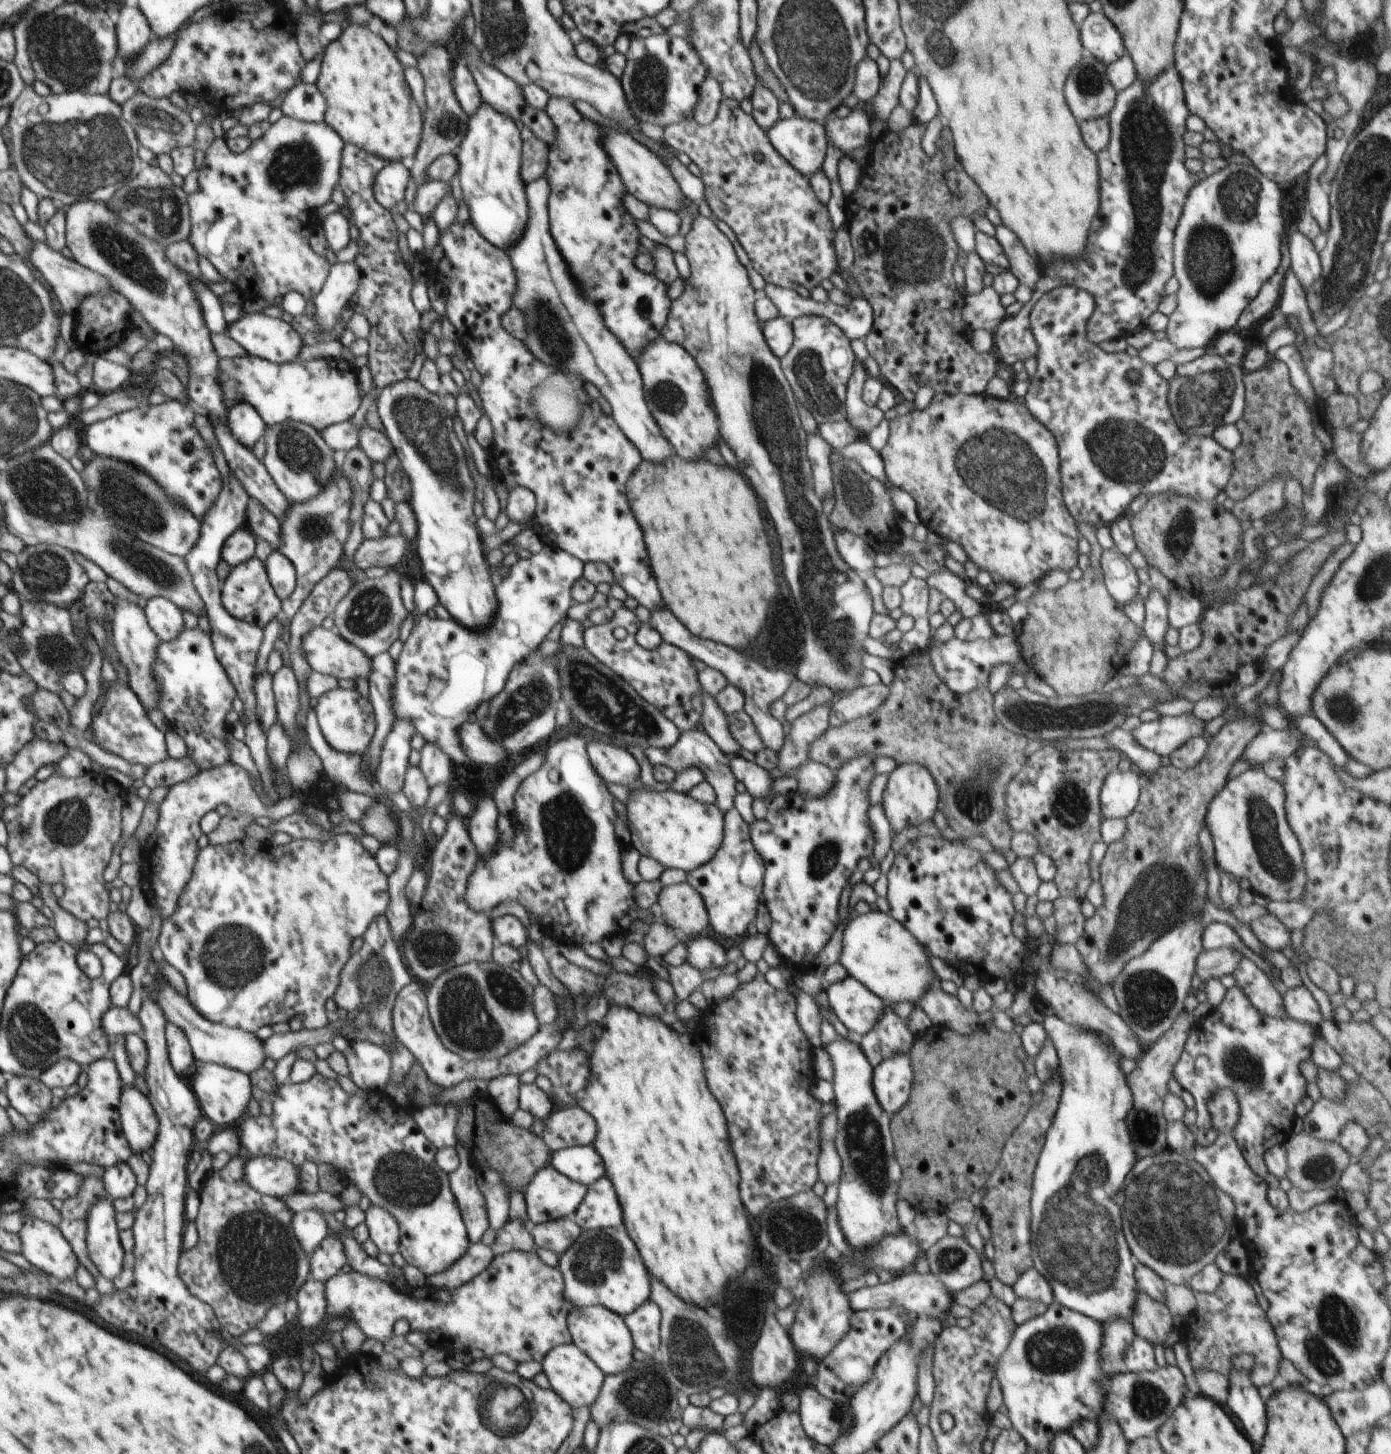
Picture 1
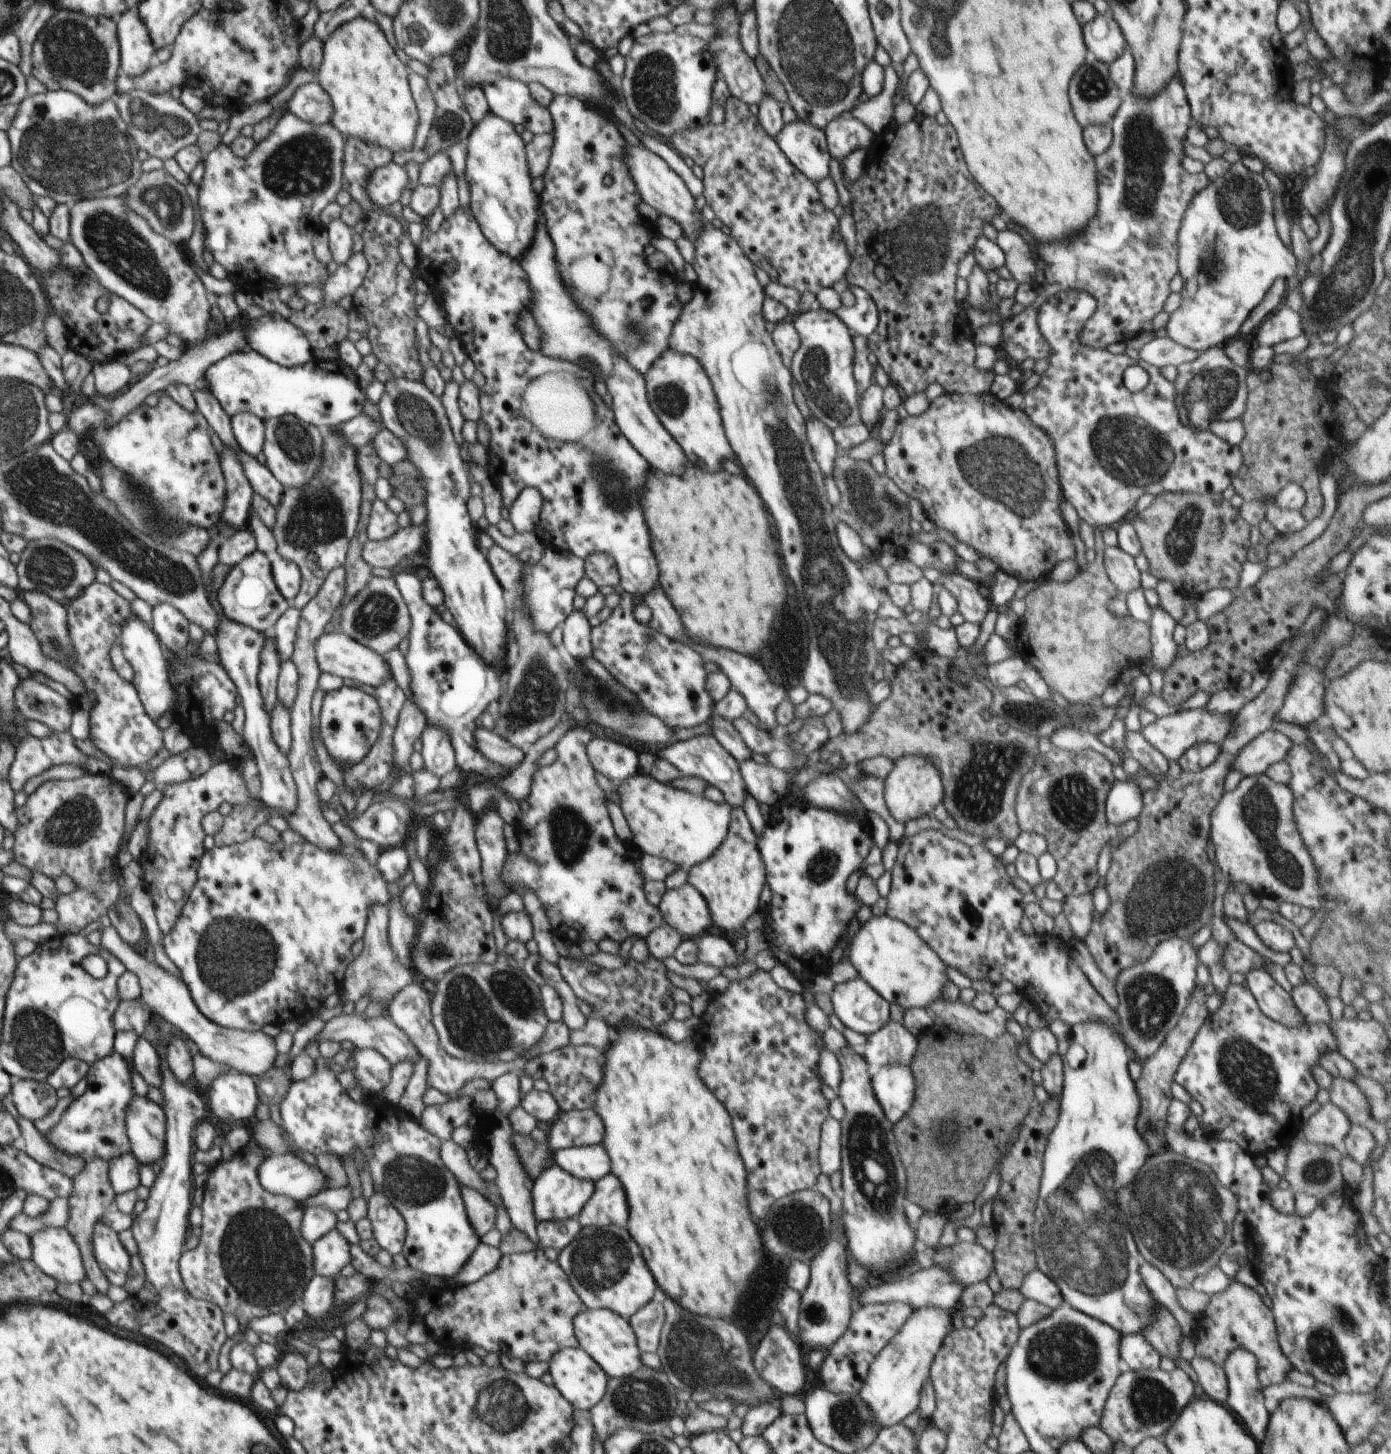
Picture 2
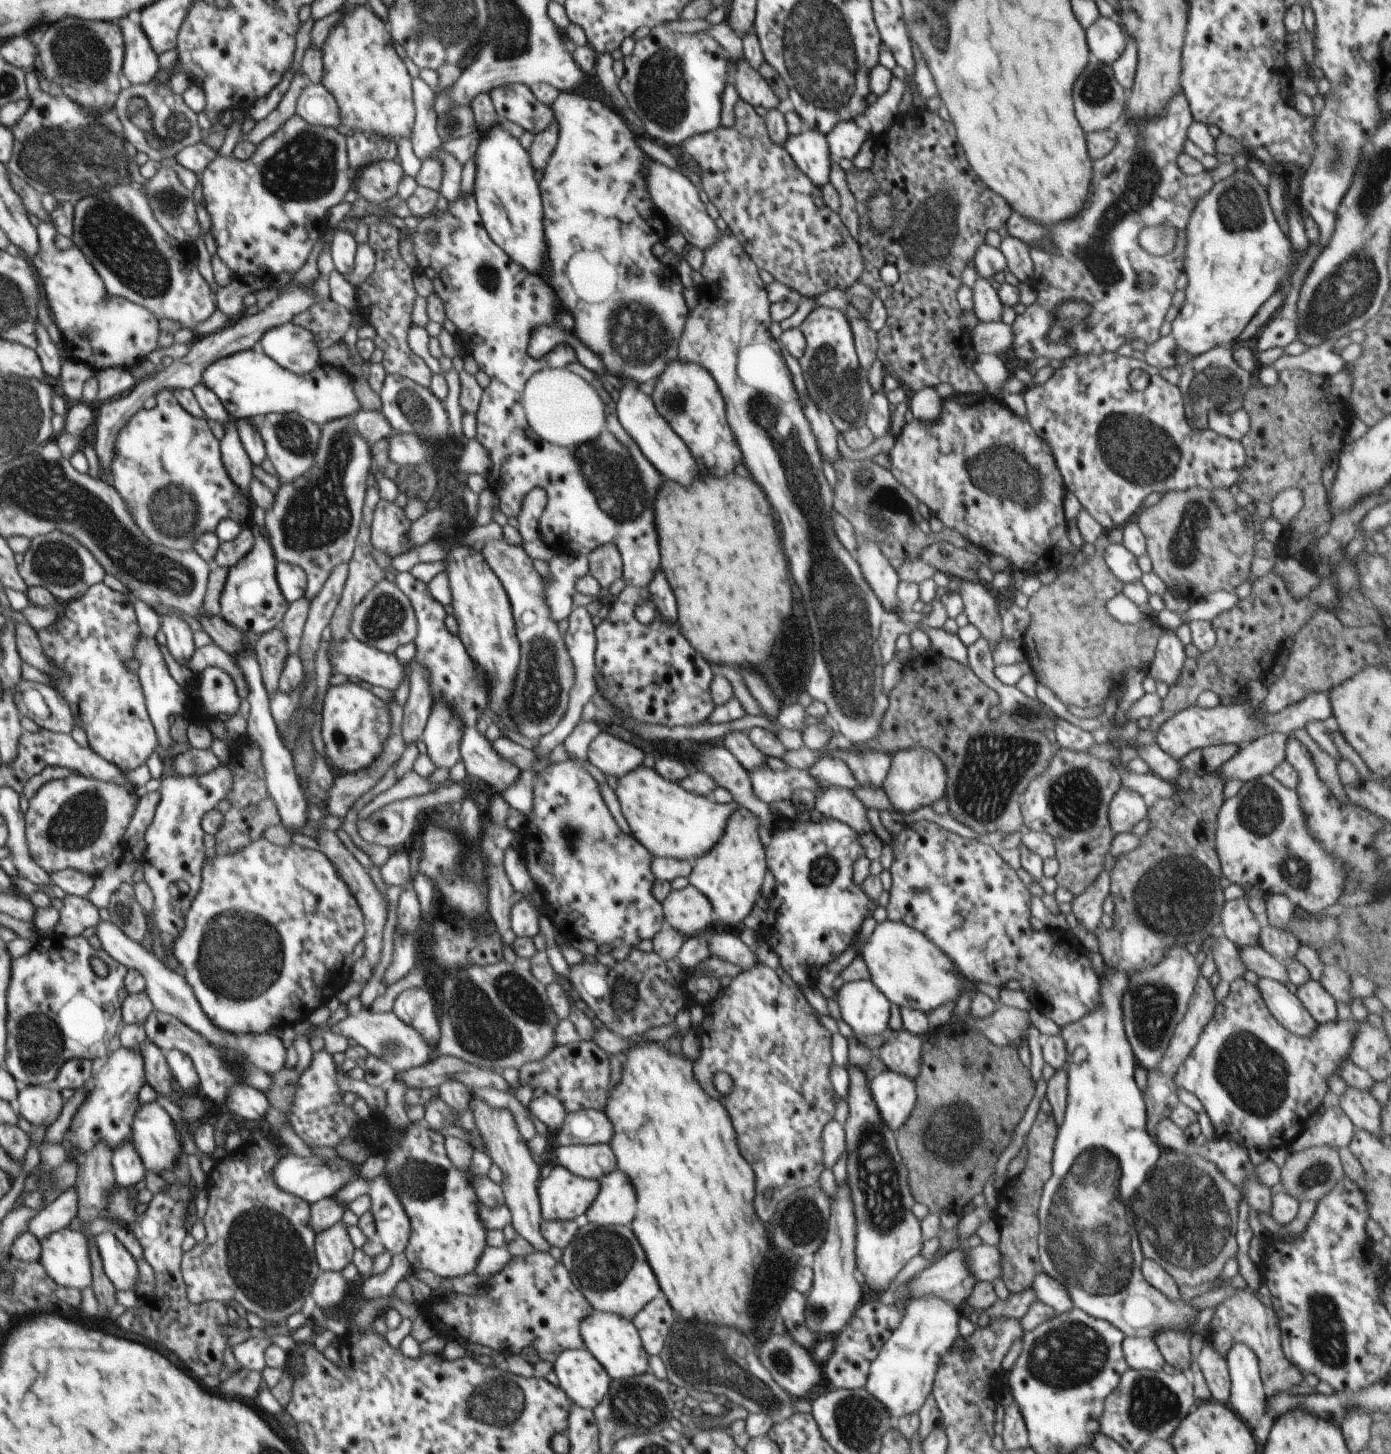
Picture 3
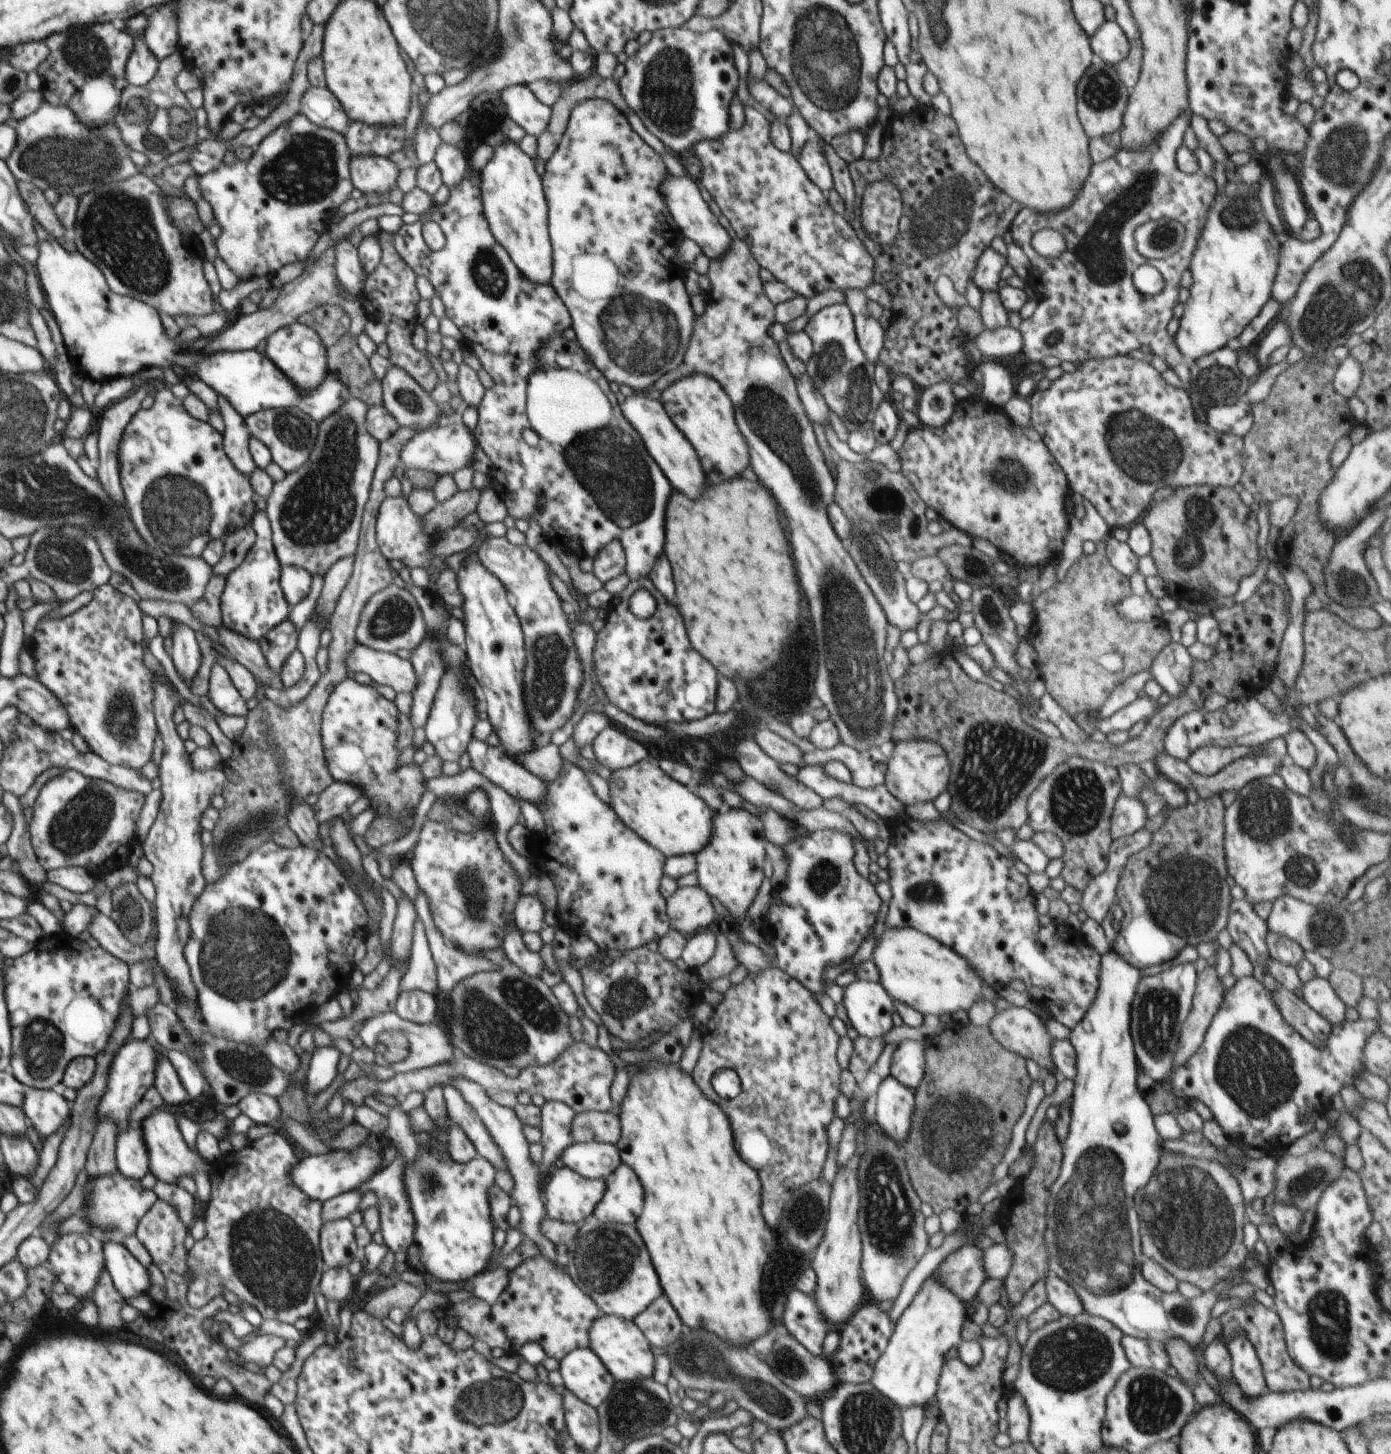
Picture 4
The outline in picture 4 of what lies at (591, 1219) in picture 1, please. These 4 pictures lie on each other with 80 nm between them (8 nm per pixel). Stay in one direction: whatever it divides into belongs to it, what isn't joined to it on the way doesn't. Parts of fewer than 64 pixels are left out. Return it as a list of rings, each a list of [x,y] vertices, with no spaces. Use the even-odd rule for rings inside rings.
[[[621,1163],[605,1179],[606,1191],[594,1215],[600,1223],[634,1224],[644,1206],[644,1190],[638,1176]]]

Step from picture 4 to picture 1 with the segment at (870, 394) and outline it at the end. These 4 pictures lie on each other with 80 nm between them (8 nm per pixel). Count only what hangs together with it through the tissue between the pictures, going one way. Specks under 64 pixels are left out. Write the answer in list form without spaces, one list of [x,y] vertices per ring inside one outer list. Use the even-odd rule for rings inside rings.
[[[822,315],[800,316],[793,322],[792,330],[793,345],[780,360],[786,382],[790,383],[796,400],[815,416],[818,424],[846,421],[845,394],[857,359],[850,347],[851,339]]]

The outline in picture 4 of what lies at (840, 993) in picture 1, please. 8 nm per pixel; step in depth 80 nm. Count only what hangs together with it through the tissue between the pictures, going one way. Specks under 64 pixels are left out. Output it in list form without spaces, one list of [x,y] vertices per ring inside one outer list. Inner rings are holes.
[[[858,979],[844,988],[844,1006],[859,1035],[876,1038],[888,1032],[895,1011],[894,998],[880,982]]]

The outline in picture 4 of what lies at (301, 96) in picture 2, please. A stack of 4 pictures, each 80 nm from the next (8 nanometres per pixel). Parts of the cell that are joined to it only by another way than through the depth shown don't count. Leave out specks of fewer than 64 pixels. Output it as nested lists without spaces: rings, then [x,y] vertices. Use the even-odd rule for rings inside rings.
[[[327,87],[306,90],[300,104],[301,114],[313,124],[344,134],[350,121],[338,98]]]

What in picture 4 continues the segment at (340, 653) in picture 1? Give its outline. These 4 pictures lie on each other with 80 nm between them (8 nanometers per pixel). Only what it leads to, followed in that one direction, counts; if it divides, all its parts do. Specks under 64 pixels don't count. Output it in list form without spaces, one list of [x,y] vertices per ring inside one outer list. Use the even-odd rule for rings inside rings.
[[[357,644],[349,652],[346,664],[351,677],[358,675],[364,680],[386,684],[397,693],[412,694],[419,683],[411,660],[404,660],[395,653],[377,651]]]

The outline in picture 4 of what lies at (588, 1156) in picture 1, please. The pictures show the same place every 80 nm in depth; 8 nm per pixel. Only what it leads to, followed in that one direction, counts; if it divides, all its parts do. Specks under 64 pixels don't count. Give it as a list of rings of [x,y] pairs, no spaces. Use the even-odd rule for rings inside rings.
[[[589,1141],[572,1144],[563,1154],[564,1165],[588,1179],[606,1179],[621,1164],[616,1145]]]

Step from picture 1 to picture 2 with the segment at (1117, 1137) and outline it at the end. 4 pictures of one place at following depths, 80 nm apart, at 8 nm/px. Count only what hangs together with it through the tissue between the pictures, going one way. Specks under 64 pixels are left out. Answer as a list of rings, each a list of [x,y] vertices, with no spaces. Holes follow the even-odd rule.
[[[1056,1020],[1049,1023],[1049,1029],[1056,1037],[1058,1054],[1064,1060],[1064,1086],[1058,1122],[1048,1137],[1043,1154],[1039,1197],[1034,1212],[1037,1268],[1055,1281],[1065,1302],[1076,1310],[1105,1322],[1124,1336],[1142,1333],[1155,1322],[1155,1303],[1160,1304],[1139,1273],[1142,1256],[1126,1222],[1126,1215],[1131,1213],[1129,1204],[1134,1182],[1140,1169],[1154,1156],[1153,1150],[1136,1128],[1141,1102],[1135,1082],[1128,1072],[1128,1062],[1134,1057],[1116,1029],[1102,1021],[1069,1025]],[[1073,1043],[1074,1048],[1086,1050],[1086,1060],[1079,1068],[1072,1068],[1065,1058]]]

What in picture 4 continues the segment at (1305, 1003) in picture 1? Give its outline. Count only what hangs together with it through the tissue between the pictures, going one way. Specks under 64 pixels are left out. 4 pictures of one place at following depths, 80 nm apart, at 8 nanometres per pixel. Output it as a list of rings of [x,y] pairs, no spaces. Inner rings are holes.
[[[1316,976],[1303,984],[1302,992],[1302,1000],[1332,1025],[1346,1021],[1346,1005],[1328,979]]]

